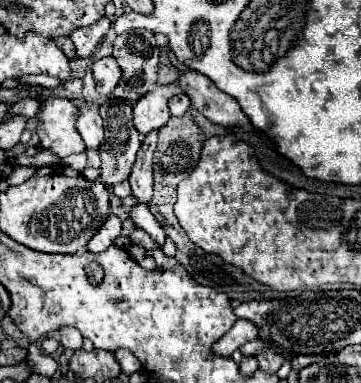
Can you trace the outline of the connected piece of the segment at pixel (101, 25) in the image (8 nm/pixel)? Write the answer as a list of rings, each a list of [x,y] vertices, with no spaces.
[[[100,19],[98,23],[94,23],[90,27],[80,27],[78,31],[72,31],[70,39],[76,47],[76,59],[90,57],[94,53],[94,49],[102,43],[108,27],[110,27],[110,19]]]

